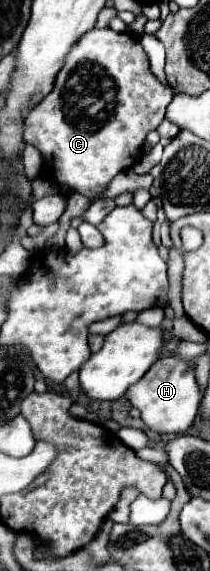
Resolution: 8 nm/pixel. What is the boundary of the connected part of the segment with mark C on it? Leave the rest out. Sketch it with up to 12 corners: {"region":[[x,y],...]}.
{"region":[[135,35],[73,45],[23,139],[87,199],[139,159],[173,89]]}

